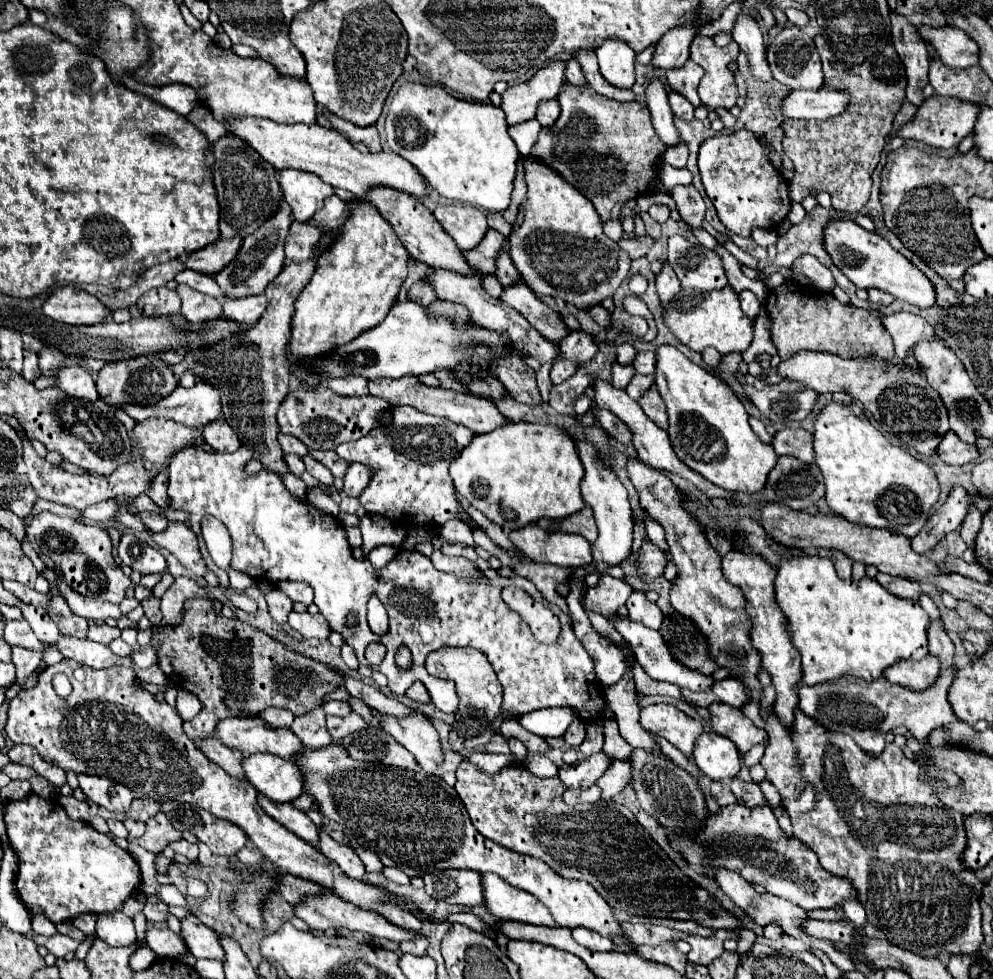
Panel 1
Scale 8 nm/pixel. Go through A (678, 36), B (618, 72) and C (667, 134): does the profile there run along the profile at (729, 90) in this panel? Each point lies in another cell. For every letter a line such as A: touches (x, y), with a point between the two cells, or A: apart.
A: touches (690, 46)
B: apart
C: apart

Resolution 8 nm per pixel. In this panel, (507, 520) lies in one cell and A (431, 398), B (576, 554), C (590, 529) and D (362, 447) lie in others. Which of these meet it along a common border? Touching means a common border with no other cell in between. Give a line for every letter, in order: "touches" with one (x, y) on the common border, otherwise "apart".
A: touches (494, 429)
B: touches (521, 527)
C: touches (560, 519)
D: touches (454, 459)

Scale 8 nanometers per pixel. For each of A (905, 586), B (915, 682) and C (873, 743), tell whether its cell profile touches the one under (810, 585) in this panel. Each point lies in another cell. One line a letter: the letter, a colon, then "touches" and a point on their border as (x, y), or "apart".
A: touches (893, 593)
B: touches (904, 658)
C: touches (840, 678)

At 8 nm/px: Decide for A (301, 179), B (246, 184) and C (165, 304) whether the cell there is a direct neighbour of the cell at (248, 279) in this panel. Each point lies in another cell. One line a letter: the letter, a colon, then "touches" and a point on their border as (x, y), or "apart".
A: touches (290, 209)
B: touches (264, 222)
C: apart

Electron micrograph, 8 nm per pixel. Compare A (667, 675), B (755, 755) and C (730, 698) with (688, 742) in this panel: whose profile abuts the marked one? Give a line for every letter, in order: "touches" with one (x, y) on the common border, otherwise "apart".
A: apart
B: apart
C: apart

